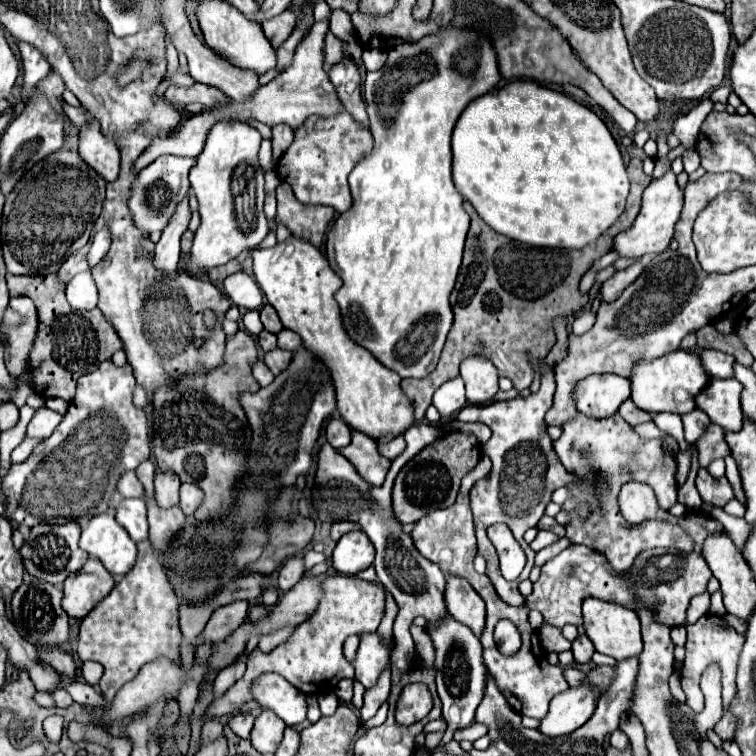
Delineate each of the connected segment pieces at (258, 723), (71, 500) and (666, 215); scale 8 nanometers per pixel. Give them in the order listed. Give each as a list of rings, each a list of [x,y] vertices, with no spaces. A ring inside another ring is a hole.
[[[263,710],[255,718],[255,726],[251,730],[251,744],[261,754],[273,754],[281,744],[285,730],[285,722],[281,722],[273,712]]]
[[[111,360],[103,362],[95,372],[85,374],[77,380],[77,394],[73,402],[69,402],[67,414],[55,428],[55,432],[41,446],[37,446],[25,462],[13,464],[9,474],[3,478],[3,494],[7,500],[5,518],[17,522],[21,530],[29,530],[41,522],[57,520],[59,510],[63,522],[75,520],[79,524],[87,524],[89,518],[99,512],[99,504],[105,504],[101,512],[107,510],[107,502],[115,492],[119,478],[125,472],[135,470],[151,454],[149,422],[145,412],[133,406],[133,388],[135,378],[131,366],[127,364],[125,368],[117,368]]]
[[[667,172],[659,180],[651,180],[651,184],[643,192],[641,212],[639,212],[635,224],[629,230],[625,230],[613,238],[611,250],[615,250],[623,258],[633,258],[633,260],[637,260],[645,254],[661,254],[663,250],[669,248],[681,208],[683,208],[683,190],[677,186],[677,176],[673,172]]]

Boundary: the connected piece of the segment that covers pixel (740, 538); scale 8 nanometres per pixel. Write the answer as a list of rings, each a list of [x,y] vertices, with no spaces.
[[[713,508],[711,516],[713,516],[717,522],[721,522],[721,524],[723,524],[725,532],[729,532],[729,534],[731,534],[733,542],[737,544],[737,548],[739,548],[739,550],[743,550],[743,546],[745,546],[745,542],[747,542],[749,534],[751,534],[751,524],[749,524],[749,522],[745,522],[743,518],[735,518],[735,516],[725,514],[725,512],[723,512],[723,508]]]

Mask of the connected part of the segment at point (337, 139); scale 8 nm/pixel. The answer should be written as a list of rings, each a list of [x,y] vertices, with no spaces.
[[[341,110],[329,118],[309,116],[297,130],[295,140],[287,148],[287,152],[277,162],[279,180],[291,184],[295,196],[303,204],[323,204],[331,206],[337,212],[345,212],[351,208],[353,198],[349,192],[347,176],[355,168],[355,164],[367,156],[373,148],[373,136],[369,128],[357,124],[349,112]]]

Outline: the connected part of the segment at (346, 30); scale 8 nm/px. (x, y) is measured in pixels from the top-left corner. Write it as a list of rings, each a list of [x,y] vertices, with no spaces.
[[[333,10],[331,20],[329,20],[329,30],[331,30],[333,34],[337,34],[343,42],[349,42],[349,40],[355,36],[353,24],[351,24],[351,20],[349,20],[349,14],[343,12],[343,10]]]

